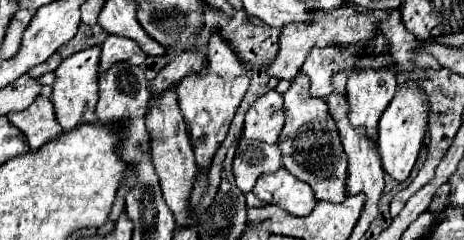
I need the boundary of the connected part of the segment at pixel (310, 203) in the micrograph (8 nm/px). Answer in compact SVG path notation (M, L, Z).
M283 167L277 173L259 177L257 185L253 187L253 193L263 203L279 205L281 209L285 209L297 217L309 215L313 211L313 207L317 205L313 189L305 181L295 179Z

